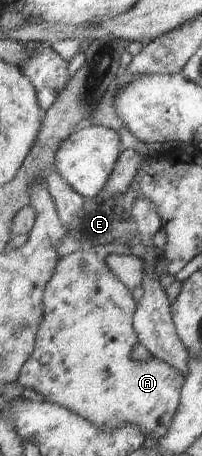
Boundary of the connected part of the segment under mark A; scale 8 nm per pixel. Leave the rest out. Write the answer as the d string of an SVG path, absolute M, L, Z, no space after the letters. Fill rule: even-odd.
M114 243L98 248L83 247L77 253L70 253L60 259L55 270L55 275L48 283L45 294L45 314L37 334L36 350L32 352L32 356L30 356L28 362L24 364L17 382L24 386L24 388L30 388L34 390L34 392L38 392L43 400L68 408L69 410L72 410L72 412L76 412L79 416L84 416L87 420L94 422L100 430L114 430L114 428L122 427L124 424L130 422L130 424L136 424L138 428L142 428L142 432L144 432L144 434L150 439L156 440L158 438L164 438L164 436L168 434L168 430L172 427L172 422L174 421L176 414L179 412L185 378L180 372L176 372L176 369L166 364L164 360L152 356L150 360L140 362L132 358L132 348L134 348L136 344L141 344L134 324L135 313L139 308L139 304L134 300L132 290L130 290L130 288L128 288L128 286L126 286L116 274L109 270L109 267L107 266L107 258L112 254L132 255L132 250L130 250L128 245Z

